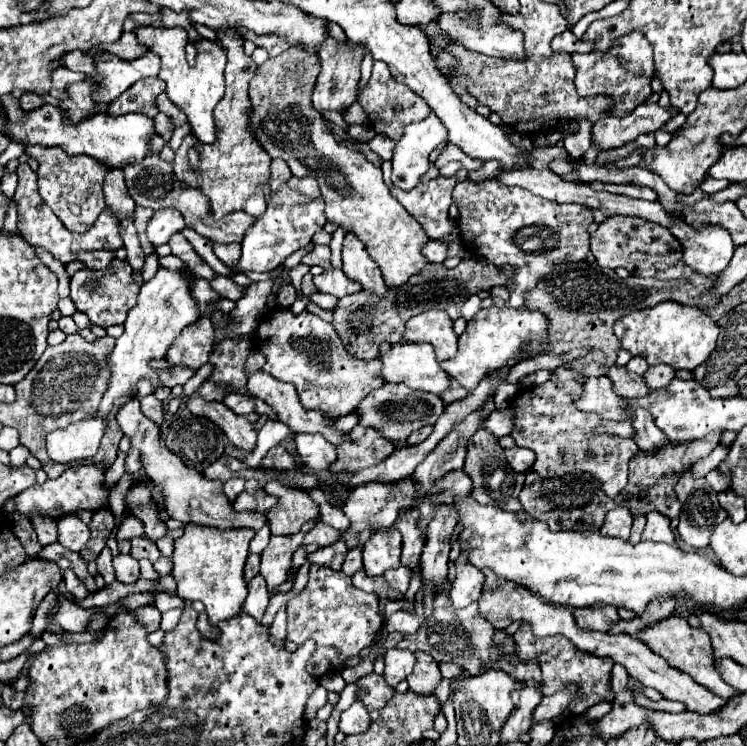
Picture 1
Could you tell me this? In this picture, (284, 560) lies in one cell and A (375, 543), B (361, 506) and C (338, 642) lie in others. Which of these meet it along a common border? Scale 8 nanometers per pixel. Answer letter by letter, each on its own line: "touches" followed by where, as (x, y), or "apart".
A: apart
B: apart
C: apart

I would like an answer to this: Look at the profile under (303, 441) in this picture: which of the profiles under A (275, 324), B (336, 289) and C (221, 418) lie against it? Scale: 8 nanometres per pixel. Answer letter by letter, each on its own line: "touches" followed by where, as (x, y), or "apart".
A: apart
B: apart
C: apart

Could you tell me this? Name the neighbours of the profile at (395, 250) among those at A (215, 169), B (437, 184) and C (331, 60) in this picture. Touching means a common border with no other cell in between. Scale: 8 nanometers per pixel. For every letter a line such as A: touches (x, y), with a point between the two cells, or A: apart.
A: touches (249, 117)
B: touches (409, 213)
C: touches (314, 85)

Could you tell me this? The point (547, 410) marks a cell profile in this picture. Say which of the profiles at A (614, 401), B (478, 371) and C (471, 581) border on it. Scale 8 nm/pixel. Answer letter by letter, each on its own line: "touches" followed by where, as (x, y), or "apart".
A: touches (584, 410)
B: apart
C: apart

